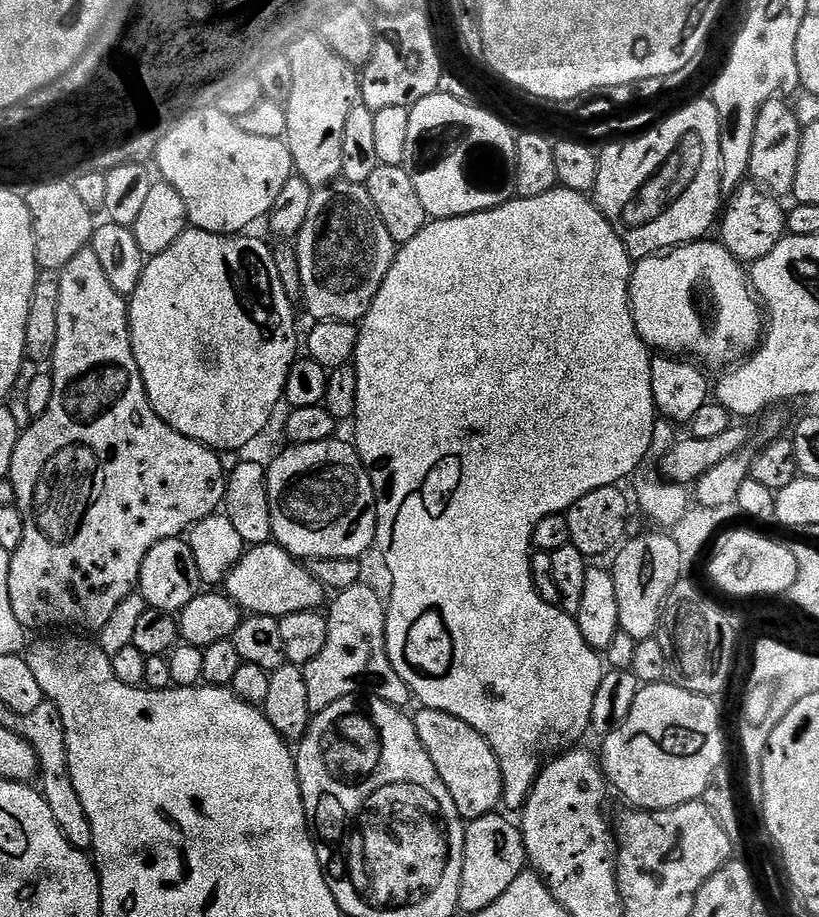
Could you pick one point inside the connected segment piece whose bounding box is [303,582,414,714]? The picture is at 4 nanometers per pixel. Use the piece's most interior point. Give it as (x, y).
(355, 661)

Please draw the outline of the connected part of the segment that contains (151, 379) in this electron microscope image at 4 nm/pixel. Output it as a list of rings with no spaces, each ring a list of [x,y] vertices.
[[[189,227],[178,237],[169,248],[162,250],[162,254],[151,257],[144,265],[144,273],[134,290],[134,294],[128,300],[128,329],[132,339],[132,353],[138,362],[140,377],[144,383],[144,389],[148,395],[150,406],[178,434],[190,438],[194,442],[204,444],[217,454],[224,452],[239,453],[240,448],[249,442],[250,438],[257,437],[270,420],[270,414],[274,406],[284,398],[286,378],[290,374],[292,365],[298,359],[296,353],[296,312],[292,309],[294,300],[289,297],[282,288],[282,281],[274,274],[260,284],[260,292],[264,295],[265,304],[252,297],[250,289],[244,285],[244,244],[243,239],[236,236],[219,236],[213,232],[207,232],[201,228]]]

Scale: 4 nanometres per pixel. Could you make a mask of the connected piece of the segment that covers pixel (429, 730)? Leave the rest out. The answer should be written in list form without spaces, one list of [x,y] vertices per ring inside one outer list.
[[[421,707],[419,711],[414,716],[416,733],[426,754],[430,754],[430,762],[434,762],[434,770],[438,770],[446,790],[450,790],[458,814],[465,822],[493,815],[504,799],[504,779],[484,736],[442,710]]]

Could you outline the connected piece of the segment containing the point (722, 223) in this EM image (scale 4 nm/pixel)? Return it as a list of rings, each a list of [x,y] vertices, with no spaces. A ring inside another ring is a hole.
[[[752,182],[741,184],[727,197],[722,208],[722,215],[718,220],[718,232],[720,228],[721,237],[719,236],[719,239],[724,248],[730,250],[732,257],[741,262],[755,262],[766,258],[766,254],[770,254],[770,250],[774,250],[774,246],[778,246],[778,242],[786,235],[786,212],[783,207],[780,209],[780,204],[779,199],[773,198],[765,189]]]

